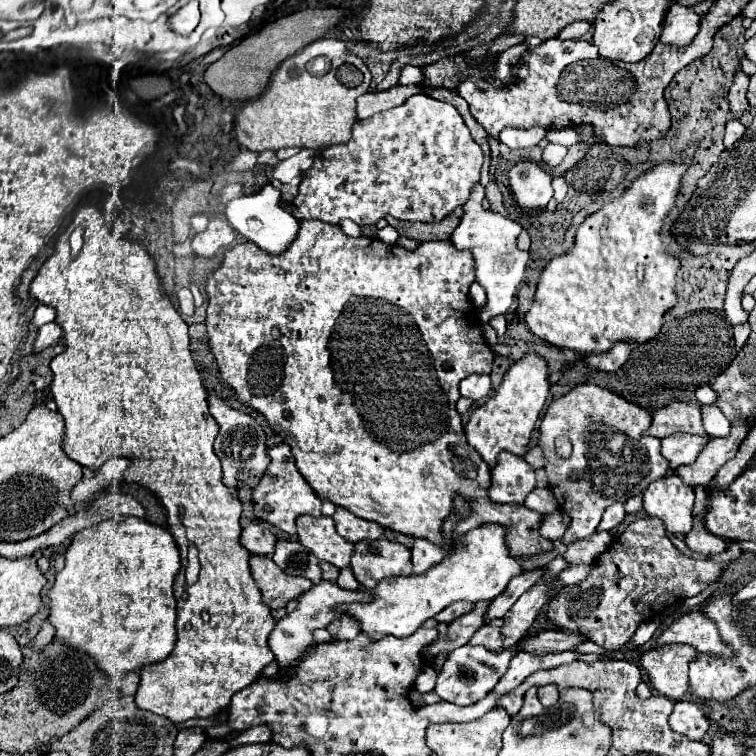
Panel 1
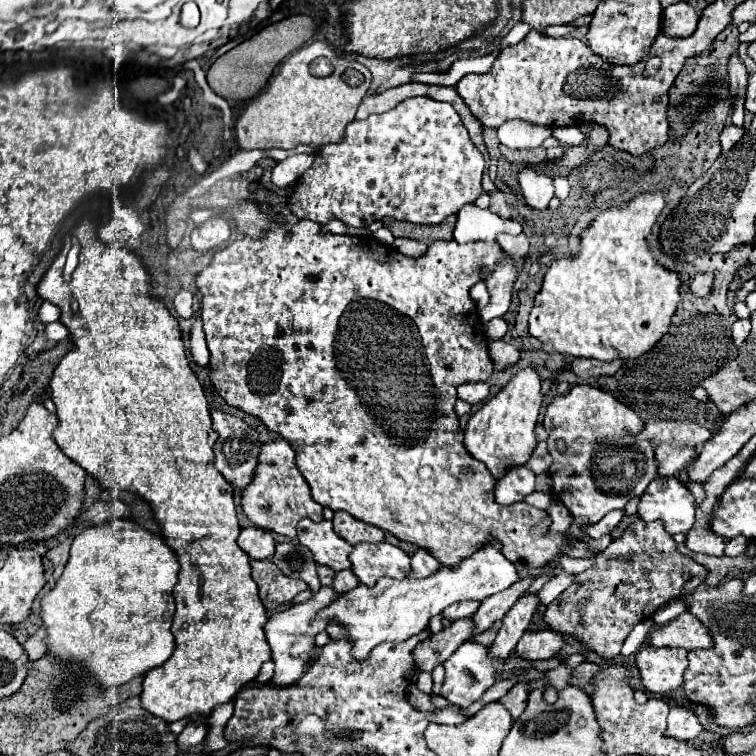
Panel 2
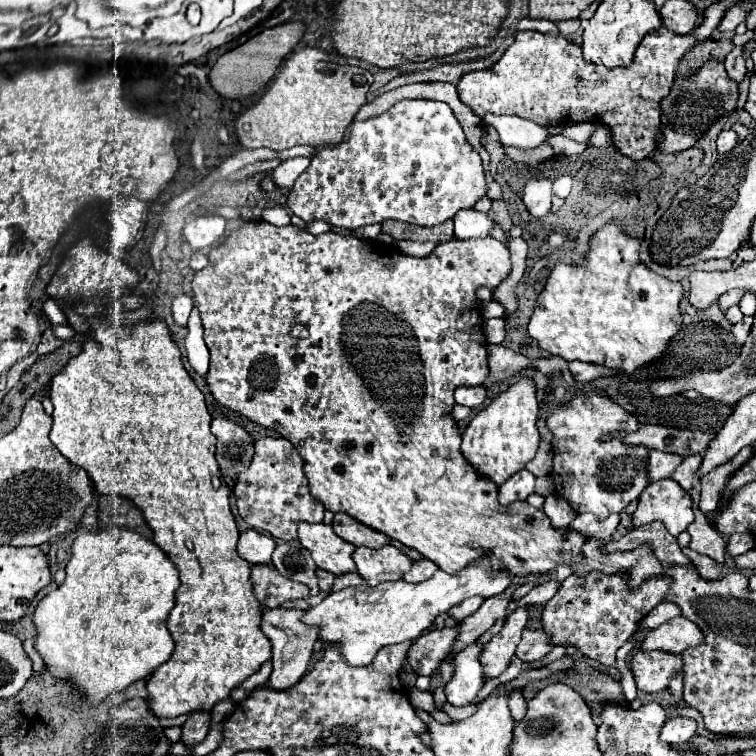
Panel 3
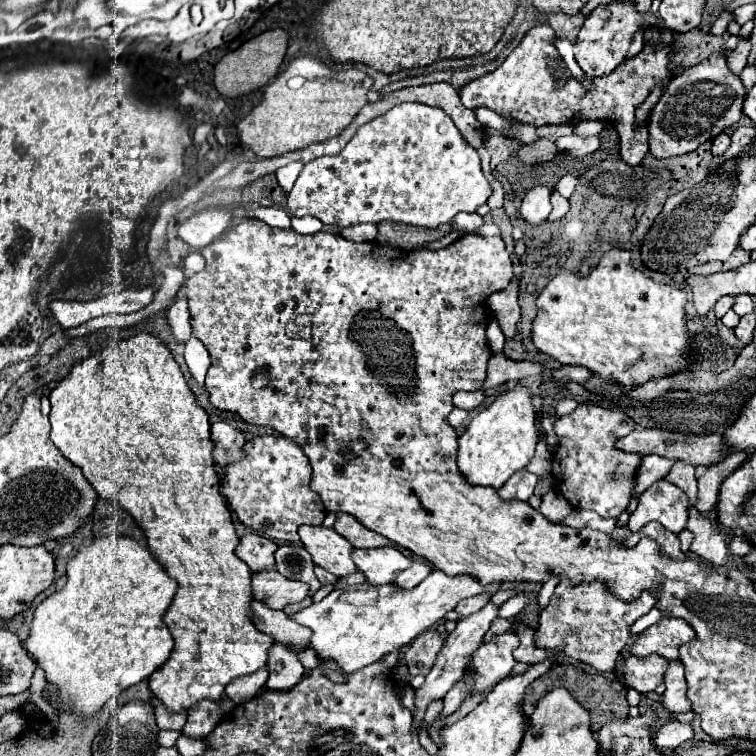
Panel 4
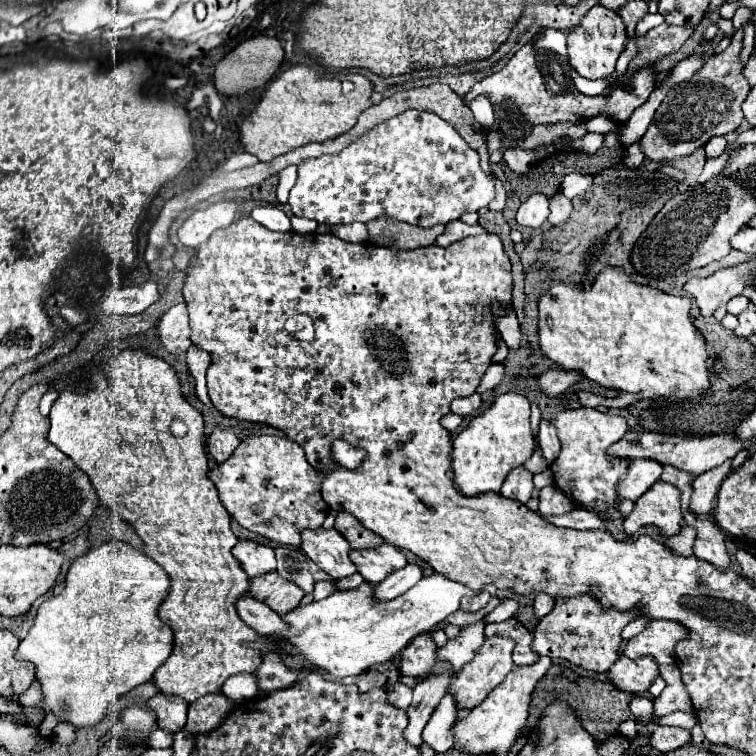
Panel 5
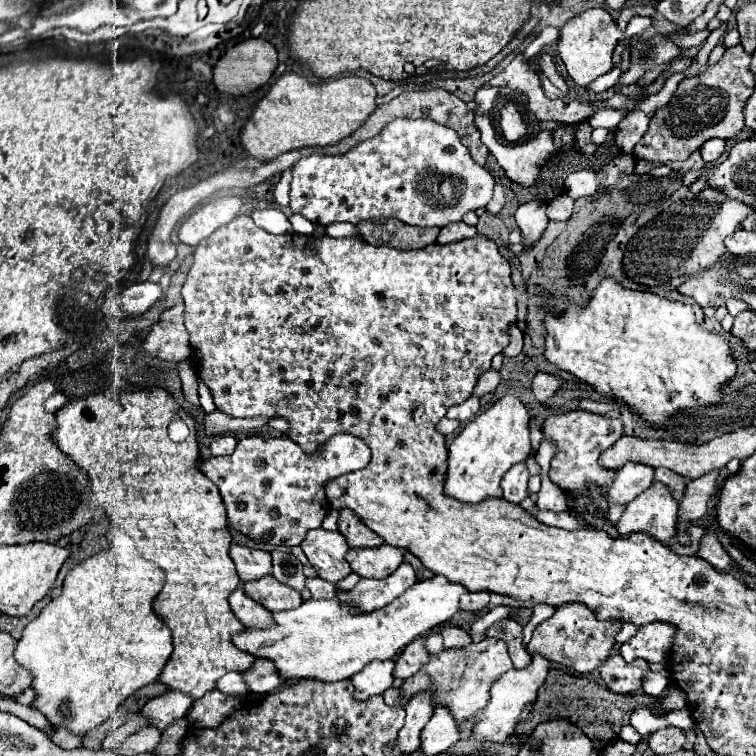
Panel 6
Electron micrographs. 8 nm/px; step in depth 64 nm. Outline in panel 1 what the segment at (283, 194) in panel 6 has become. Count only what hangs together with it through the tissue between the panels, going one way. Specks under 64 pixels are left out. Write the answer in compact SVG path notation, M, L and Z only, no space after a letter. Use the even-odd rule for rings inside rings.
M304 148L304 150L300 150L296 156L280 162L280 164L274 168L274 174L272 174L274 180L286 184L288 180L292 180L292 178L296 178L296 176L302 176L302 174L312 166L314 154L316 154L314 150L306 150L306 148Z

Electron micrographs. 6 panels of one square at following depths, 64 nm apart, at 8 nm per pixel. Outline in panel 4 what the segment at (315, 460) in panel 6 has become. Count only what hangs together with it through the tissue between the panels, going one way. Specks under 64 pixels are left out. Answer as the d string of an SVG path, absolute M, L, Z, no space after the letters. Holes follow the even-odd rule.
M258 436L258 438L250 438L244 444L244 460L232 462L224 466L224 480L220 480L220 494L224 496L226 504L236 512L238 520L256 530L256 532L264 532L264 536L278 540L278 542L286 542L286 544L298 544L298 528L302 524L310 524L310 526L320 526L324 522L326 508L322 506L322 500L316 492L310 490L310 478L312 478L312 470L308 464L308 458L302 454L300 446L296 442L292 442L290 438L284 436Z

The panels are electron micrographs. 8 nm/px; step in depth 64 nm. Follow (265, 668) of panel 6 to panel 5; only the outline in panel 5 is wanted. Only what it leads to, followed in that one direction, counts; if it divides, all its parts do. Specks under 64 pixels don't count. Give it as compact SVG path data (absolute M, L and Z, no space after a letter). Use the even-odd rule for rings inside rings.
M264 654L262 660L264 662L254 672L258 676L258 688L262 692L284 690L298 680L298 674L294 670L284 670L284 662L280 662L276 654Z

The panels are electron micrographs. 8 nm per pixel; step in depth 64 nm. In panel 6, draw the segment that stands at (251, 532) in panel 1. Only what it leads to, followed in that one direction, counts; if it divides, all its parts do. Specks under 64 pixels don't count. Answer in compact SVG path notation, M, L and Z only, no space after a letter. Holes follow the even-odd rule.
M232 544L228 554L230 554L232 562L236 564L236 572L238 572L238 578L242 582L258 580L258 578L262 578L262 576L272 572L272 568L270 568L272 558L264 550L250 550L246 546Z

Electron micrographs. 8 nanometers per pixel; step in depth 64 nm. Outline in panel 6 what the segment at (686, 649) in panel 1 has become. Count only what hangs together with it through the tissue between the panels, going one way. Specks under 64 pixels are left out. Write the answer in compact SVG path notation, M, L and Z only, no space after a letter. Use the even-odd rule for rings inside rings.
M620 654L604 660L598 668L600 678L604 684L614 690L616 694L630 694L630 692L640 692L642 690L642 674L650 672L648 662L644 660L634 660L634 662L624 662Z

